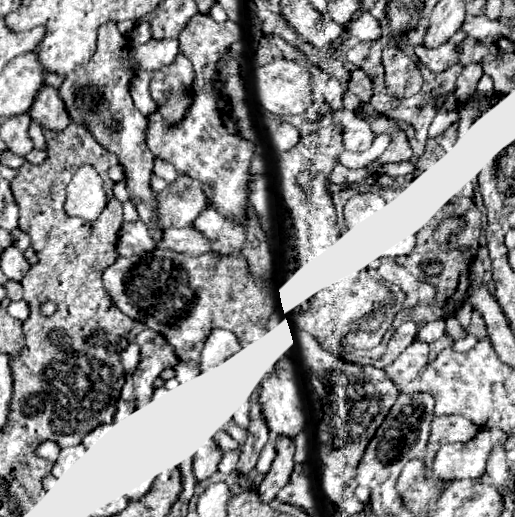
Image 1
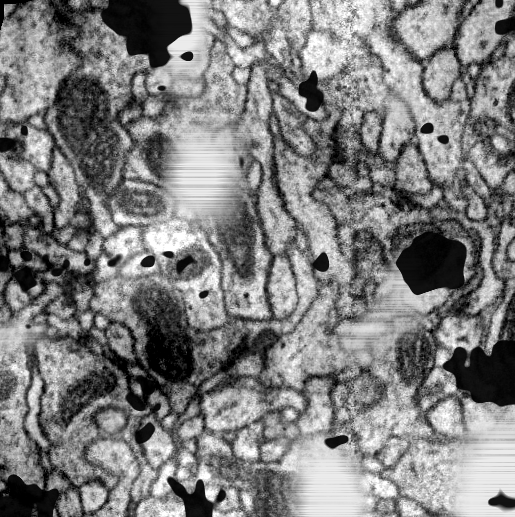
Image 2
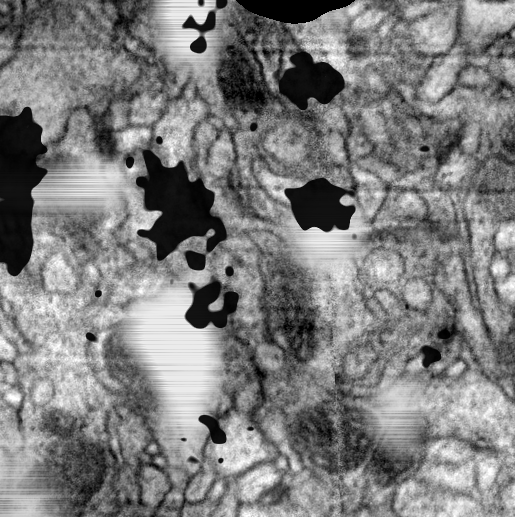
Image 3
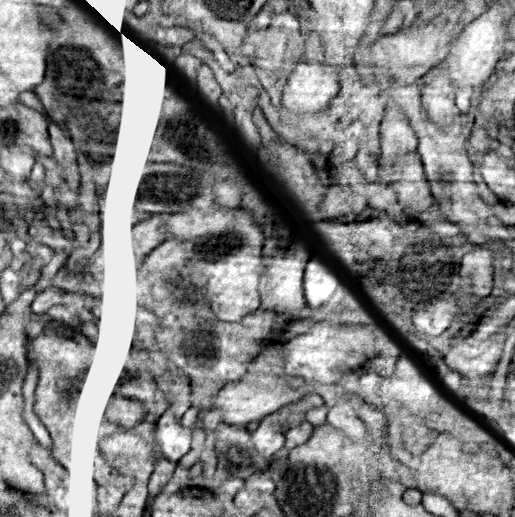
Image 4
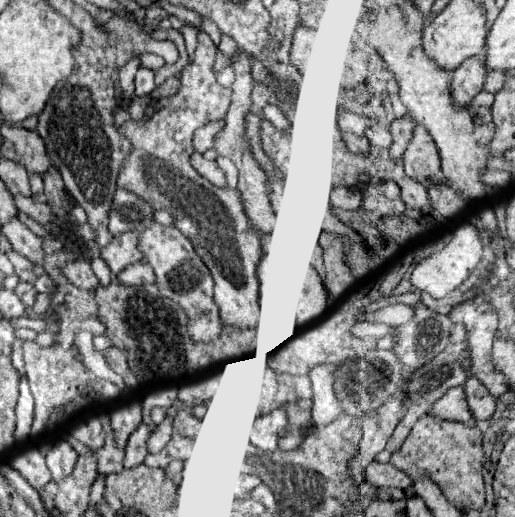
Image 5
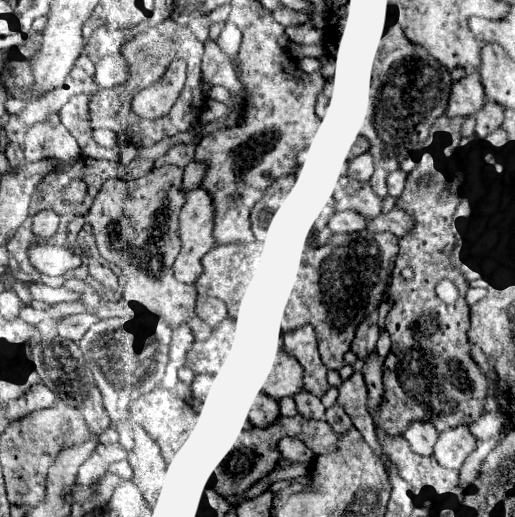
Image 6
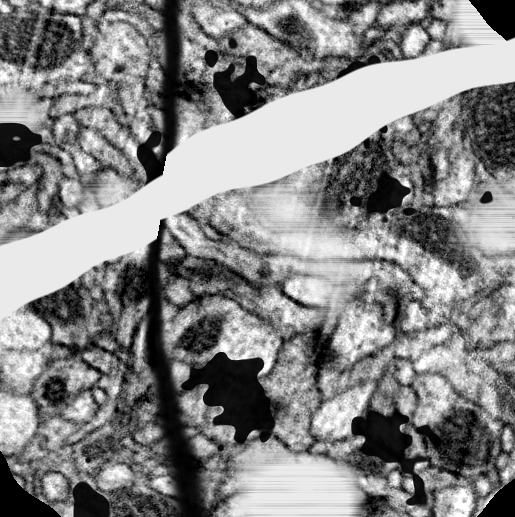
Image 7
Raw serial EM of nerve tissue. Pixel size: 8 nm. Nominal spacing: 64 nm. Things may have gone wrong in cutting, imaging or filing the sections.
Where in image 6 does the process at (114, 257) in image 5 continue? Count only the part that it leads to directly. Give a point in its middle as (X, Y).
(350, 195)

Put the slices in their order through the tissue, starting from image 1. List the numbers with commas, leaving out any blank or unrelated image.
1, 3, 6, 5, 2, 4, 7

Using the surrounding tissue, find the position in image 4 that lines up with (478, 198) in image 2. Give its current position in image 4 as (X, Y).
(488, 211)

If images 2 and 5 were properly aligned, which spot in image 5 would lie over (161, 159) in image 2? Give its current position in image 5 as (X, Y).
(144, 165)

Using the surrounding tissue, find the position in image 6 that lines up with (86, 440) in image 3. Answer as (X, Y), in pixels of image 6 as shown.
(408, 343)

